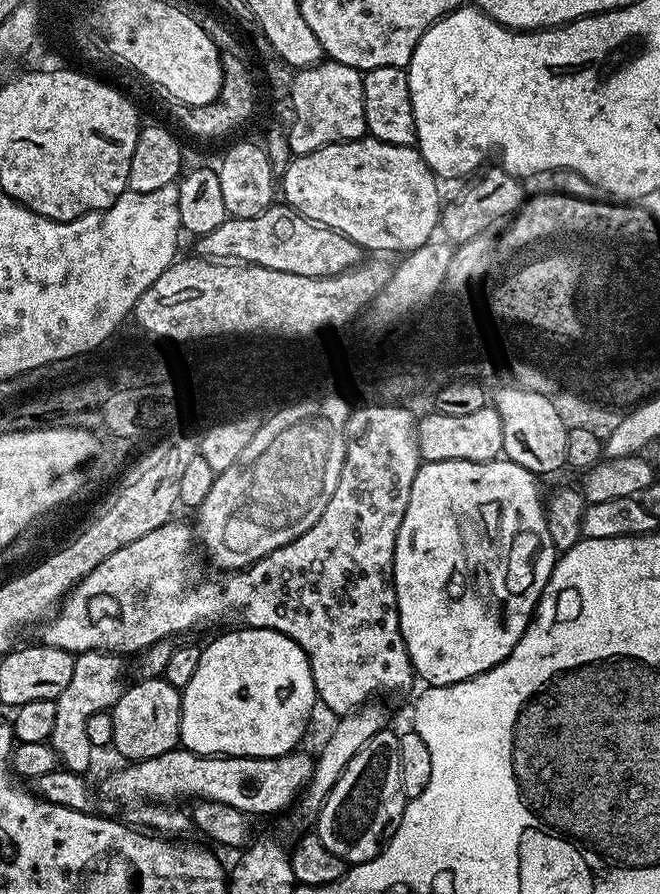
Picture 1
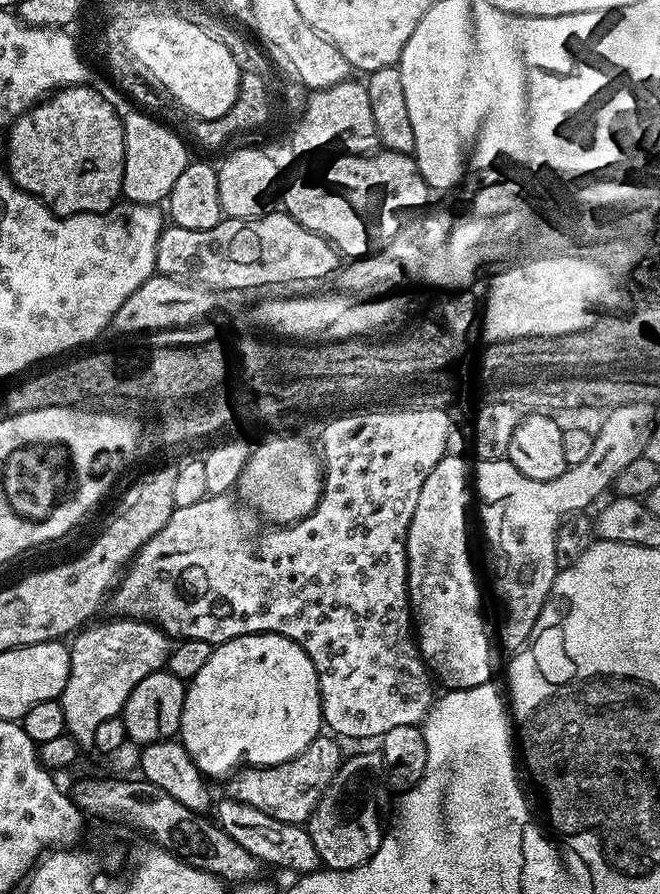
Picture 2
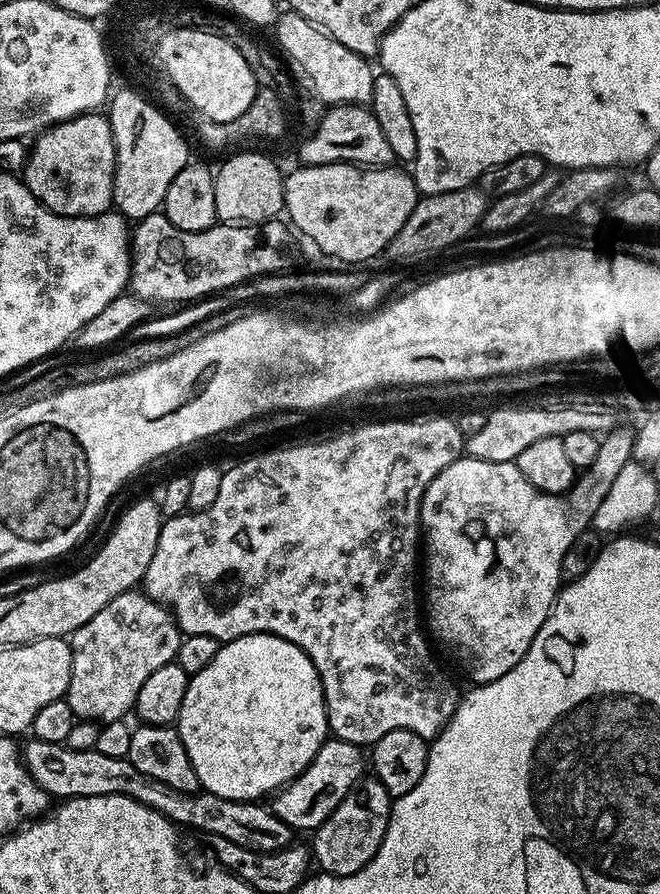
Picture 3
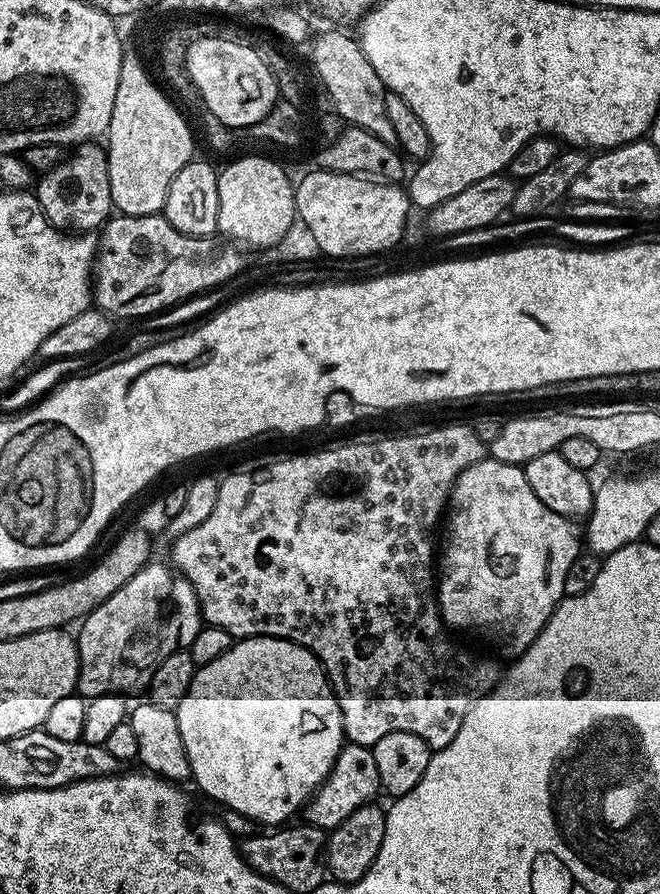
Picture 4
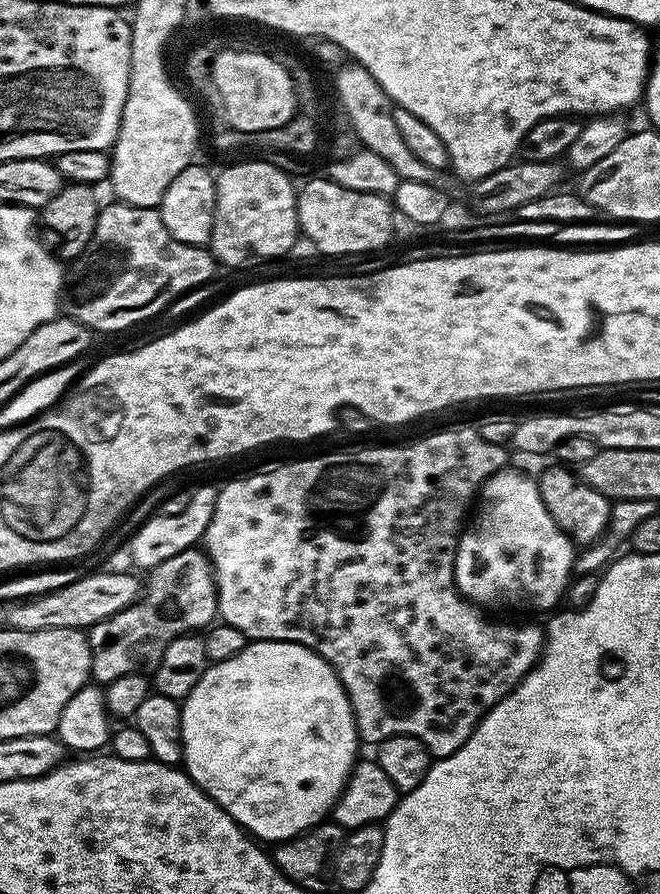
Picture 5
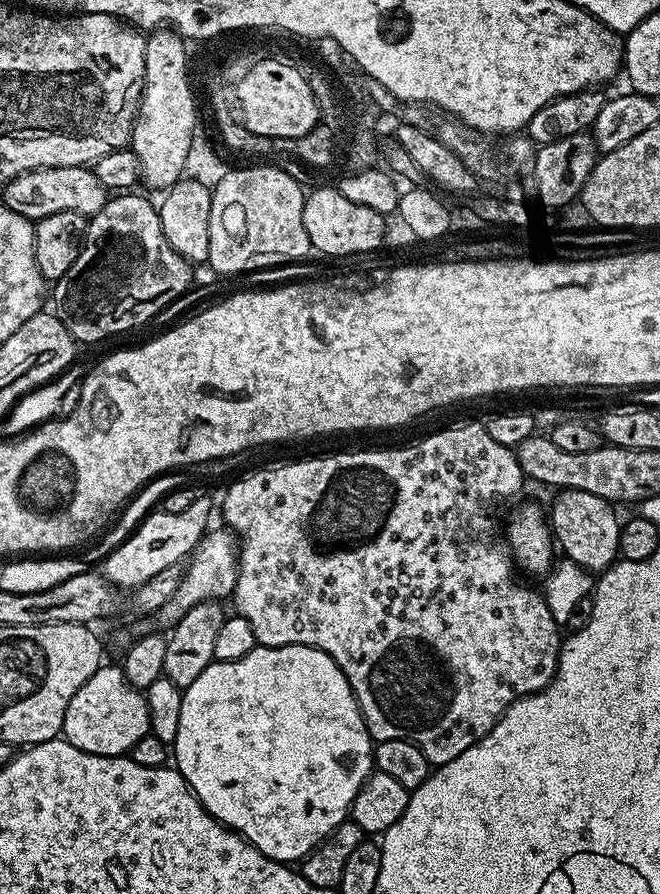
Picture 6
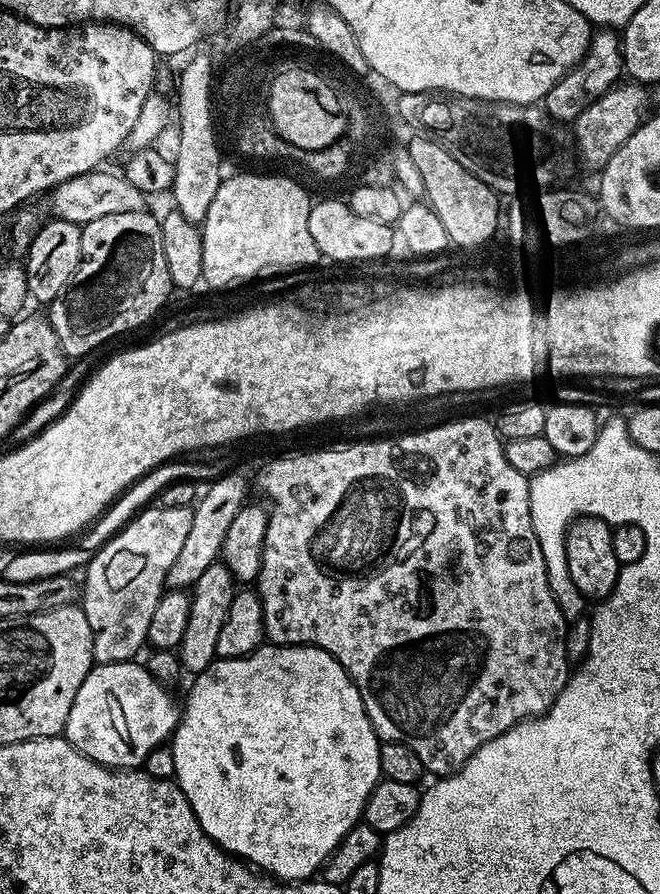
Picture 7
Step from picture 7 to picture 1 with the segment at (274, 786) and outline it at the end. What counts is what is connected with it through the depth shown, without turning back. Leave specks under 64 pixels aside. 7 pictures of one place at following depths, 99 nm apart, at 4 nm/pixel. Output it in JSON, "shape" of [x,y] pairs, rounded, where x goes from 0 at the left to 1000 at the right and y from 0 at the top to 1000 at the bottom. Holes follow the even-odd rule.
{"shape":[[[364,700],[359,707],[339,707],[329,716],[321,716],[315,721],[303,725],[300,736],[300,749],[294,749],[294,758],[276,771],[273,780],[273,832],[288,841],[298,841],[302,846],[389,846],[391,848],[409,848],[411,846],[430,846],[450,836],[448,832],[461,823],[467,814],[467,804],[473,801],[473,791],[480,791],[482,780],[476,758],[470,749],[470,740],[464,732],[433,709],[417,707],[414,702],[377,702]]]}

